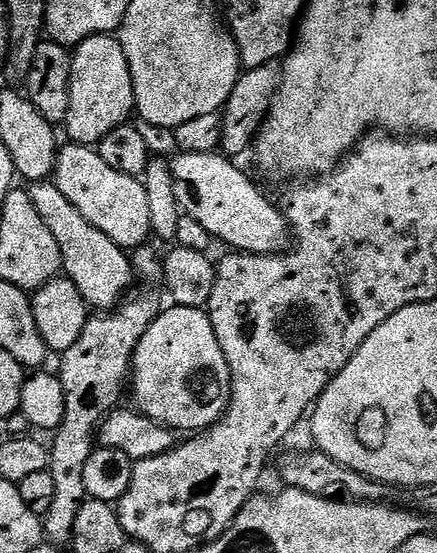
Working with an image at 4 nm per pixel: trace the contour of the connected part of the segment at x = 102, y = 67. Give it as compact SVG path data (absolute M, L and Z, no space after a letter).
M112 34L92 35L77 44L72 56L73 68L69 86L71 105L67 109L63 130L69 134L68 138L72 142L96 145L103 137L107 137L107 133L111 133L111 129L130 122L134 114L131 69L127 65L120 38Z

